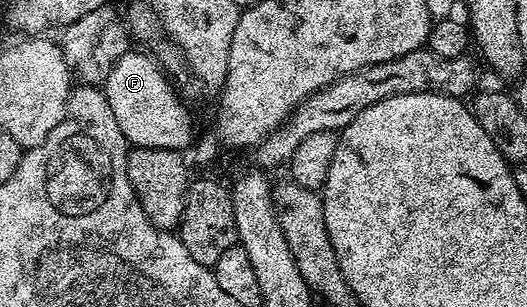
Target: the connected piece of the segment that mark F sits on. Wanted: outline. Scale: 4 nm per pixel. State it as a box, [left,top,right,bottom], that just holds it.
[104,50,193,150]

